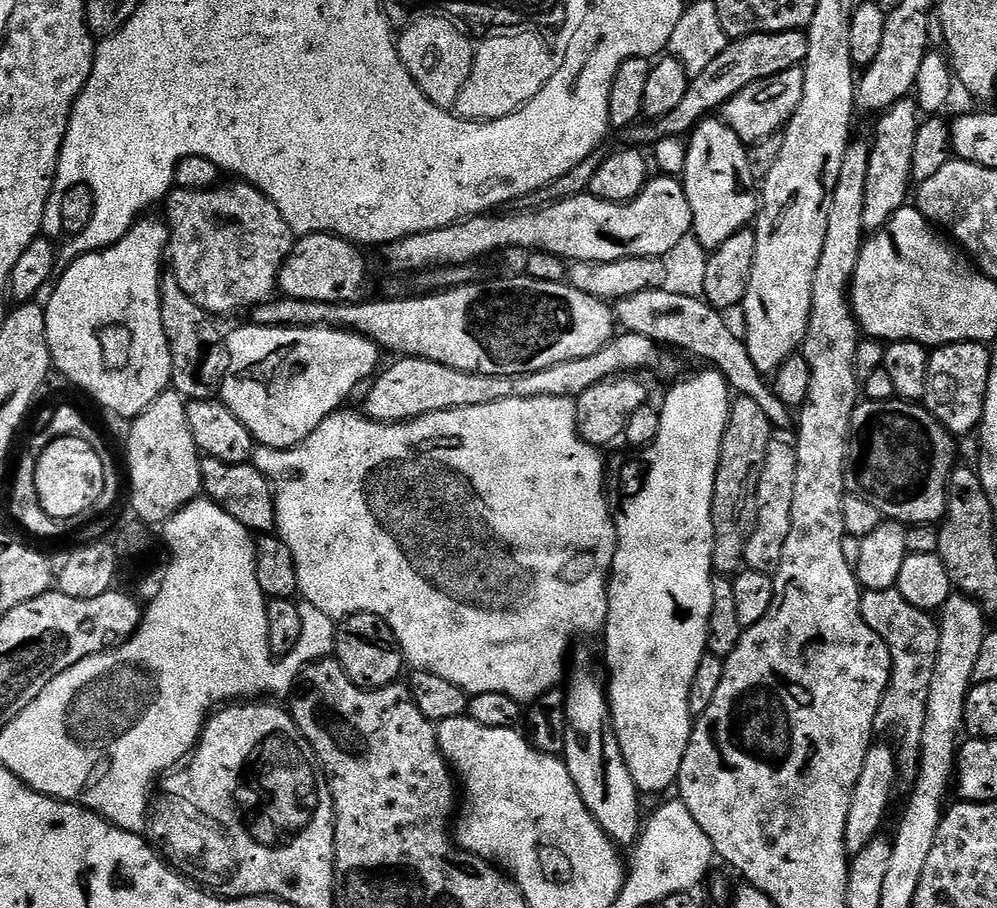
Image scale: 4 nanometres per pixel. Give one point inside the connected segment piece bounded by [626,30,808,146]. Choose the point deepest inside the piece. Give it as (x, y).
(753, 58)

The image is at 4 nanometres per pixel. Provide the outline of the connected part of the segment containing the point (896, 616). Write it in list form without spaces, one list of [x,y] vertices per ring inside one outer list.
[[[895,587],[890,590],[865,591],[860,598],[860,613],[862,622],[866,622],[866,626],[870,626],[870,630],[882,638],[882,642],[886,642],[886,650],[890,650],[892,659],[892,680],[878,706],[876,726],[881,733],[892,732],[899,775],[912,778],[920,765],[922,726],[926,726],[926,706],[942,629],[933,613],[923,612],[918,606],[910,606],[910,602],[906,602],[906,598],[902,598]]]

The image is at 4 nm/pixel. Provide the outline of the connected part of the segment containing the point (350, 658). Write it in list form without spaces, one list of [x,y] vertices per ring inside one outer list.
[[[369,612],[345,616],[336,625],[336,648],[334,659],[359,688],[385,688],[401,679],[400,671],[406,668],[404,651],[400,648],[394,630],[382,618]]]

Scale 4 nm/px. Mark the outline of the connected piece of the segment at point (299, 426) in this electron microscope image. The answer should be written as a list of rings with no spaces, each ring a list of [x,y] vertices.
[[[251,322],[245,324],[245,328],[227,333],[230,366],[220,387],[219,399],[250,430],[257,445],[265,448],[293,448],[301,444],[322,426],[327,416],[341,411],[352,391],[363,380],[371,381],[381,367],[382,349],[357,332],[342,328],[261,328]]]

